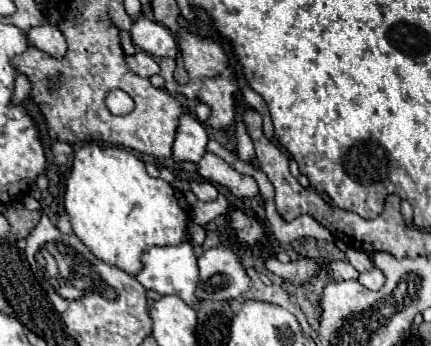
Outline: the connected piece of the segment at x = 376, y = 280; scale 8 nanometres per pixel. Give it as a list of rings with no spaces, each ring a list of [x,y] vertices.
[[[373,269],[367,275],[359,275],[359,283],[371,291],[379,291],[385,283],[385,275],[379,269]]]

